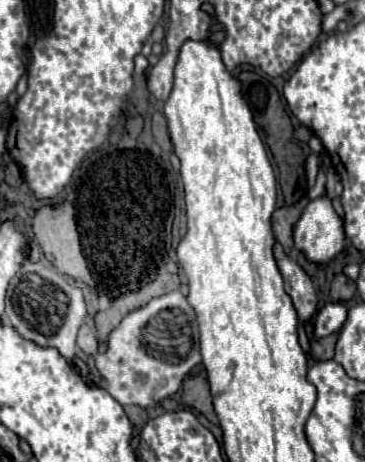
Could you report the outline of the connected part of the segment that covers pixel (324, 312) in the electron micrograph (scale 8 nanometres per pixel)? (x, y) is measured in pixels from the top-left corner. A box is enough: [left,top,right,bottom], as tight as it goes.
[314,303,348,339]

